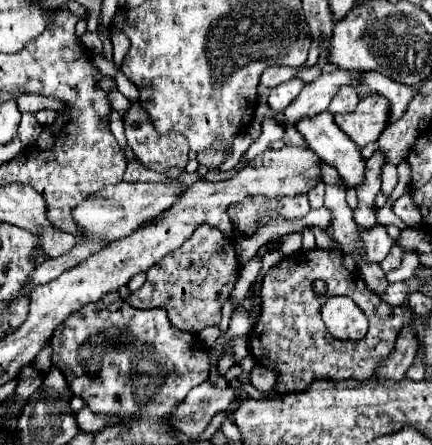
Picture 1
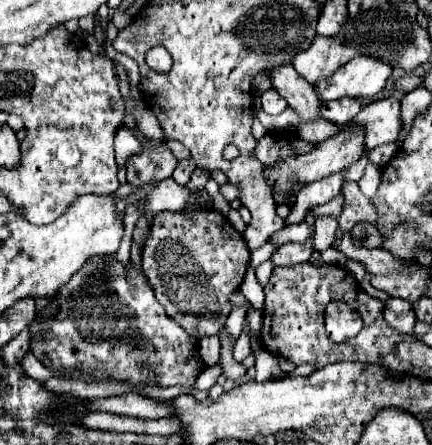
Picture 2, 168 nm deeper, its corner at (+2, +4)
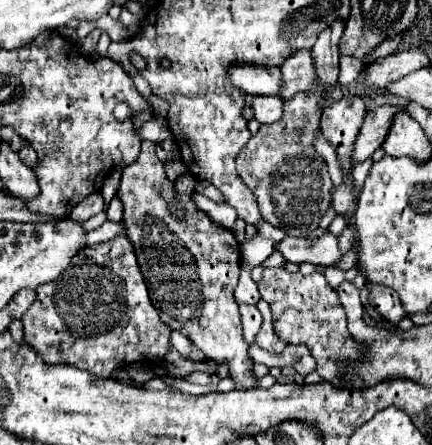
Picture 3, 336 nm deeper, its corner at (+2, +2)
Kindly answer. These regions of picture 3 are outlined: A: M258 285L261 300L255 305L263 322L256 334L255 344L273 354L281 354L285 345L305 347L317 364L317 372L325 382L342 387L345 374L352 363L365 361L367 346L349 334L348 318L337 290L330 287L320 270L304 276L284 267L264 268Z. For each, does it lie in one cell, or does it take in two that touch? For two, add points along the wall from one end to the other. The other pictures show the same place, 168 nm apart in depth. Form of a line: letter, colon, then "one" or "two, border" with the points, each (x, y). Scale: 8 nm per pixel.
A: two, border (261, 300), (263, 299), (269, 305), (273, 332), (285, 344)

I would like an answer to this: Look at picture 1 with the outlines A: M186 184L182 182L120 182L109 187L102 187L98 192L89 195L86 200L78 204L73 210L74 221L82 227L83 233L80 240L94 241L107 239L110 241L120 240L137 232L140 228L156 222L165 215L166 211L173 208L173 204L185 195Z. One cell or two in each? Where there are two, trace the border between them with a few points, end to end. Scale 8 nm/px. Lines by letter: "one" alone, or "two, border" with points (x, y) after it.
A: one

